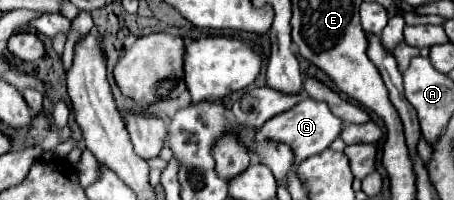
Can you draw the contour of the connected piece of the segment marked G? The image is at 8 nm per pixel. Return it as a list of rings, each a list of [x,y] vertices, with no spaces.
[[[311,97],[303,99],[301,103],[297,103],[293,109],[279,113],[275,117],[271,117],[257,133],[257,139],[275,139],[275,141],[283,141],[287,145],[291,145],[291,149],[295,151],[295,159],[301,163],[311,155],[323,153],[323,149],[327,149],[341,133],[343,129],[343,121],[339,121],[339,117],[335,117],[331,113],[331,109],[327,107],[327,103],[323,101],[315,101]]]

